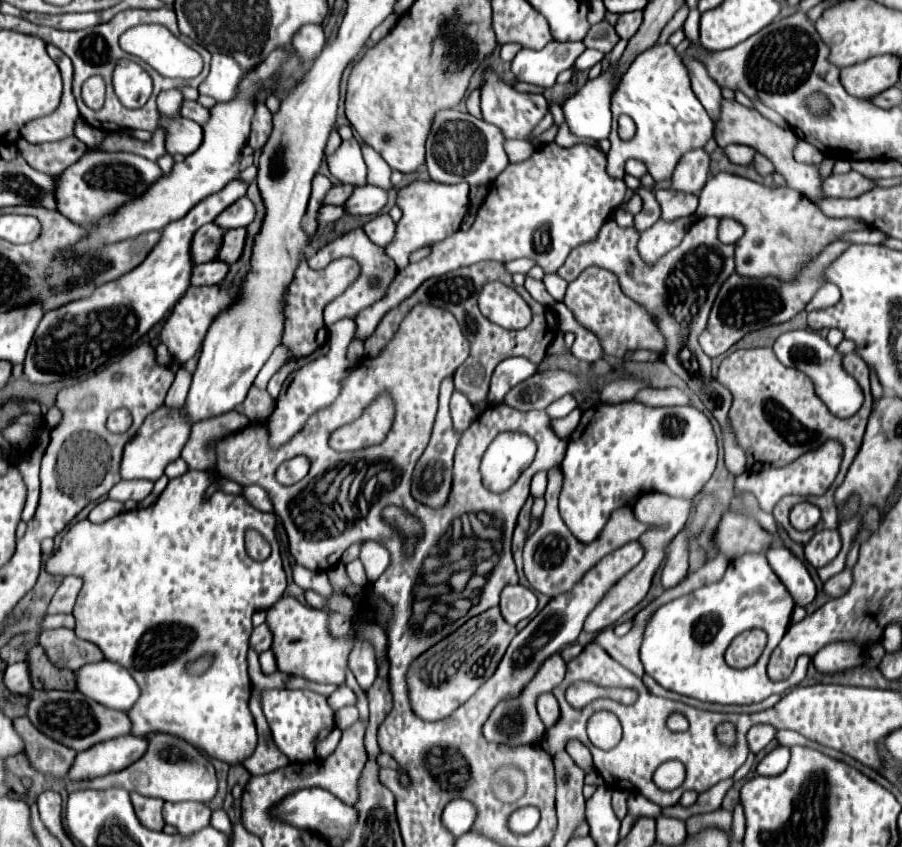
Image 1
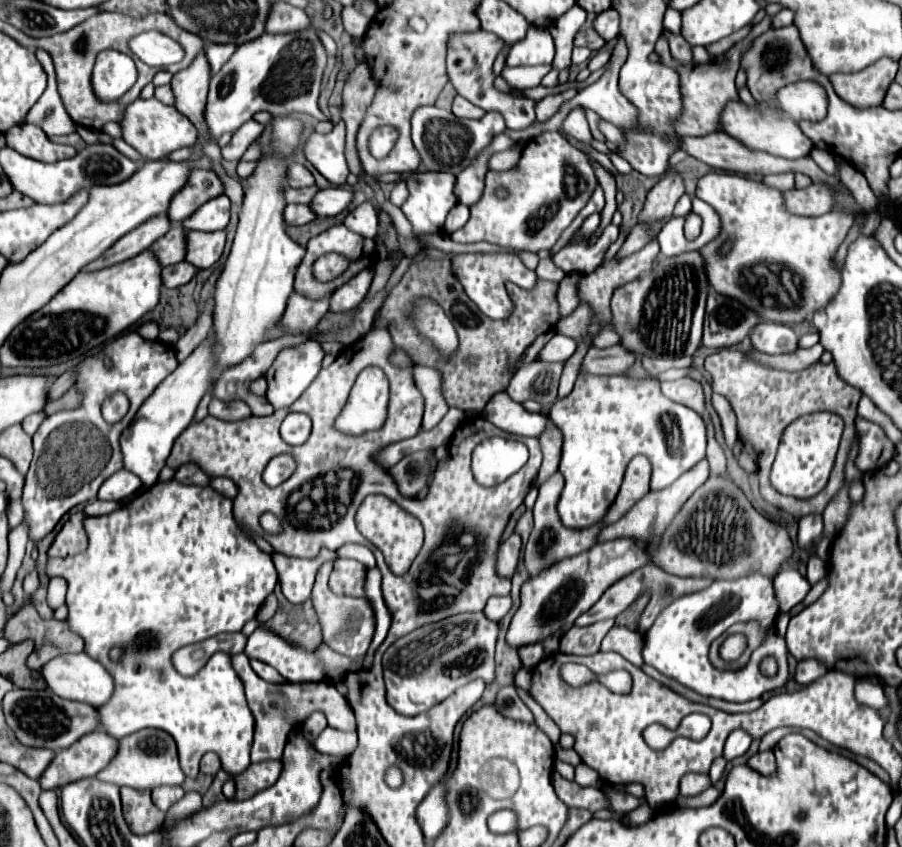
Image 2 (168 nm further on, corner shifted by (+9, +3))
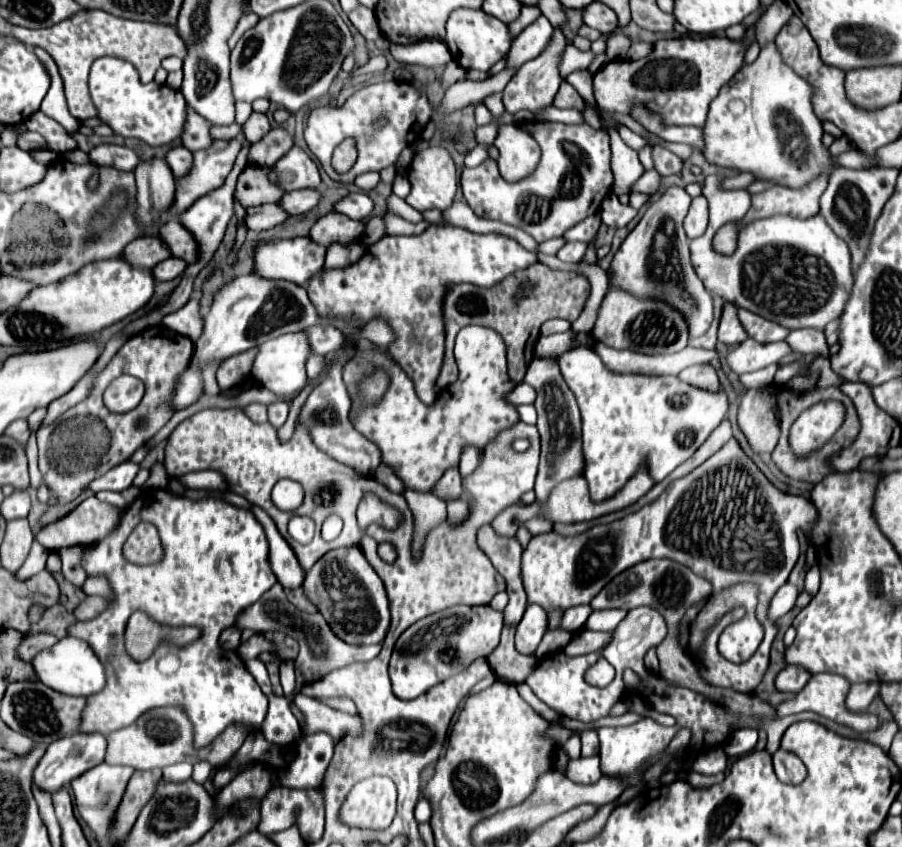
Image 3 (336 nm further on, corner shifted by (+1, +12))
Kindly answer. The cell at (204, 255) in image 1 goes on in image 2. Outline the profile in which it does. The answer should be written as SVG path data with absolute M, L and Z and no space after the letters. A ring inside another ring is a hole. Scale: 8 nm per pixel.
M174 225L164 237L154 241L150 251L154 253L154 257L158 257L158 263L162 267L176 265L176 263L184 261L184 255L186 255L186 229L180 227L180 225Z

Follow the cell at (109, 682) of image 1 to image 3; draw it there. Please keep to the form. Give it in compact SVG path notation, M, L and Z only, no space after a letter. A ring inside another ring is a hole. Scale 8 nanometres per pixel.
M66 636L58 640L52 648L46 652L40 652L34 660L32 666L38 674L38 680L44 682L46 686L54 688L56 692L66 692L70 696L92 696L106 686L106 670L98 656L92 652L92 648L74 636Z

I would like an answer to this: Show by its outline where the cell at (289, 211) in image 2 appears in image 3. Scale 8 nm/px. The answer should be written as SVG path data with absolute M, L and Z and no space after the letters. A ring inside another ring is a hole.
M262 204L262 206L248 208L246 212L248 212L246 226L248 226L248 230L254 230L254 232L274 228L274 226L282 224L290 216L280 204Z

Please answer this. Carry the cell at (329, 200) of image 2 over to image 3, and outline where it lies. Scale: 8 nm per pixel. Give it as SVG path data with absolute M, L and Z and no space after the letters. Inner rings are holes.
M304 188L304 190L288 192L288 194L280 200L280 204L290 212L290 216L296 216L296 214L306 214L306 212L310 212L312 208L316 208L320 200L322 200L322 190Z

